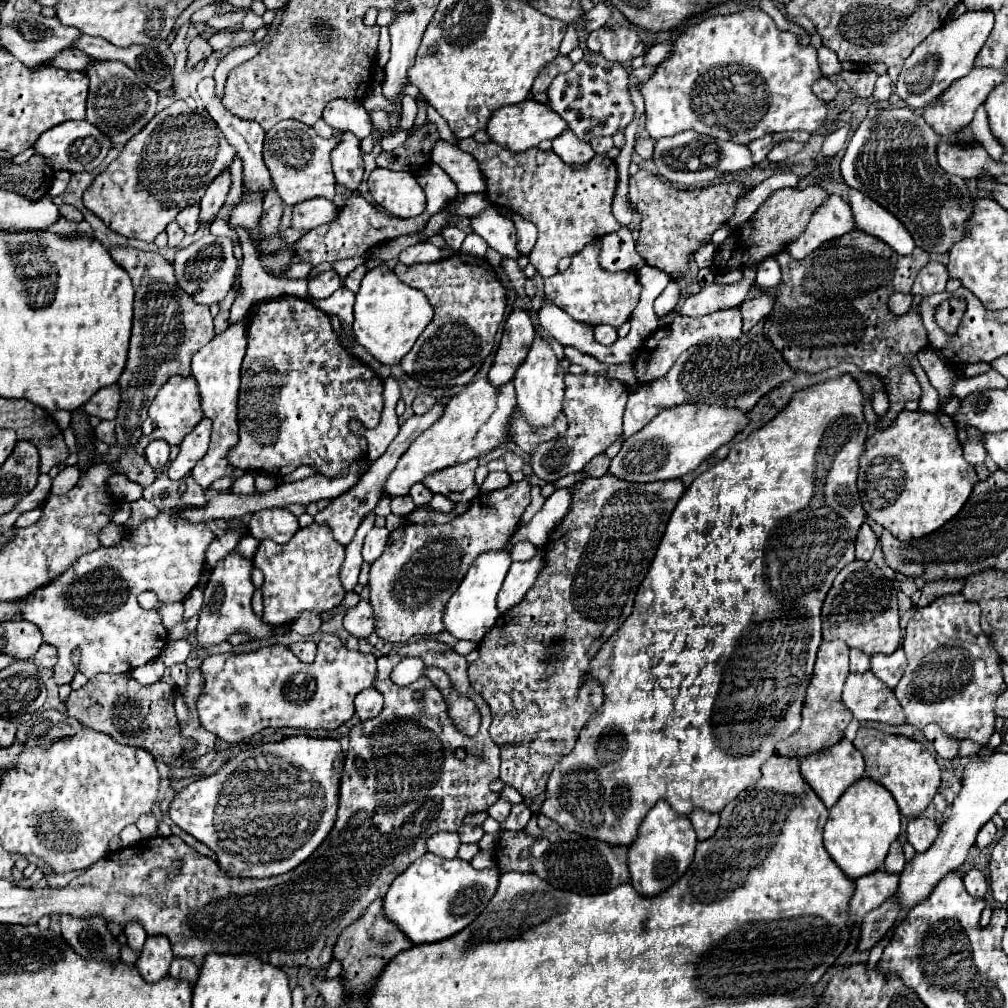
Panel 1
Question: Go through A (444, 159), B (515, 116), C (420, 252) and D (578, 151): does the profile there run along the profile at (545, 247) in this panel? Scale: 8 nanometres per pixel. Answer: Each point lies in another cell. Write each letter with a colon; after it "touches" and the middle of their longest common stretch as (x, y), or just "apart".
A: touches (477, 164)
B: touches (511, 149)
C: apart
D: touches (560, 157)

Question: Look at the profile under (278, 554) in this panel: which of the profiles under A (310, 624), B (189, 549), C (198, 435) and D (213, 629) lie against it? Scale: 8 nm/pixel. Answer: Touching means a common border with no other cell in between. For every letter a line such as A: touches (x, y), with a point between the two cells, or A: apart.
A: touches (303, 611)
B: apart
C: apart
D: touches (270, 623)

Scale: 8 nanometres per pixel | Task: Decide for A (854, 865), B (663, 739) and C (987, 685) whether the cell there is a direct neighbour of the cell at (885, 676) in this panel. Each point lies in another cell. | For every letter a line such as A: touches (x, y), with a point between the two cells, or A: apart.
A: apart
B: apart
C: touches (904, 668)

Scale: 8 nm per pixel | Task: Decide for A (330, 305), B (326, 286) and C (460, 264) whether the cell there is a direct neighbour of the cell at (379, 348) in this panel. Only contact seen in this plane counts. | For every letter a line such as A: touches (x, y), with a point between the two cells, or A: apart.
A: touches (353, 313)
B: apart
C: touches (428, 303)

